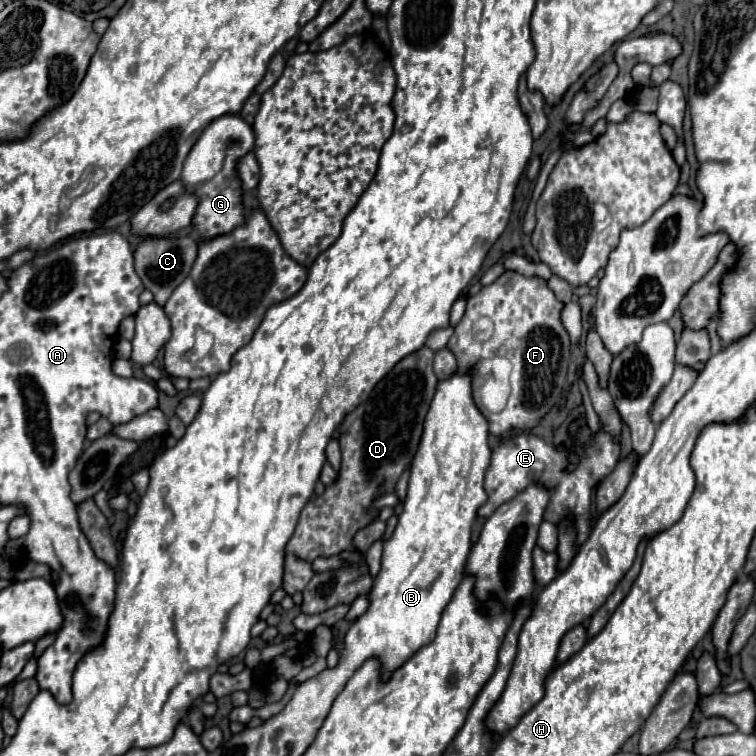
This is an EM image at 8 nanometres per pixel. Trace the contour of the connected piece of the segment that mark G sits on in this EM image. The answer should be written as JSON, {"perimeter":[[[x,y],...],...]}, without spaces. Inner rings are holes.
{"perimeter":[[[222,115],[214,119],[202,131],[194,147],[190,149],[190,155],[186,157],[184,171],[182,171],[182,183],[186,191],[196,193],[200,197],[200,205],[194,215],[194,225],[200,233],[200,239],[212,239],[222,233],[230,233],[234,227],[244,223],[244,211],[242,211],[242,189],[238,177],[234,177],[234,165],[236,159],[252,151],[254,147],[254,131],[252,127],[240,117],[240,115]]]}

